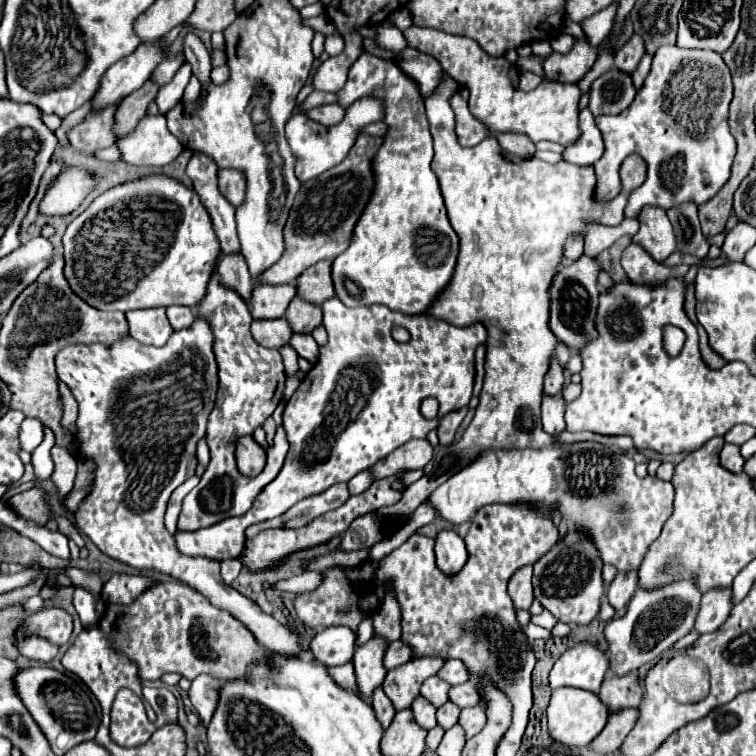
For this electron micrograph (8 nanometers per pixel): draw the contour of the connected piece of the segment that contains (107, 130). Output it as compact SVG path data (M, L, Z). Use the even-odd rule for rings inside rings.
M118 104L106 106L98 112L90 112L78 126L68 130L68 140L76 150L94 154L100 148L116 144L118 136L114 134L114 114Z

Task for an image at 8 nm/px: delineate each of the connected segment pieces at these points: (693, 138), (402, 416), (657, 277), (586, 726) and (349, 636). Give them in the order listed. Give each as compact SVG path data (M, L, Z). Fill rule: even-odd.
M678 46L658 48L652 60L652 70L644 82L644 88L636 94L634 102L618 116L598 116L596 118L596 126L600 128L604 136L604 144L606 144L604 156L594 164L596 174L598 174L596 198L612 200L622 192L620 164L624 162L626 156L638 154L642 160L646 160L648 176L642 186L630 192L628 206L626 206L626 218L636 218L640 208L646 204L668 210L670 206L678 206L680 202L692 200L696 204L702 204L710 200L730 178L730 166L736 154L736 142L728 128L730 100L732 100L732 78L720 54L710 52L710 50L682 50Z
M330 298L322 304L322 310L324 310L324 328L328 332L328 344L324 348L320 348L320 356L318 356L318 362L314 364L314 368L310 370L310 374L306 374L306 378L300 382L300 386L296 388L296 392L292 394L292 398L288 400L286 408L284 408L284 428L286 428L286 434L288 434L288 442L290 442L290 450L288 450L288 456L286 456L286 462L282 466L282 470L278 472L278 476L266 484L266 490L262 490L262 494L258 494L258 498L254 500L254 506L244 514L244 516L234 516L234 518L226 518L210 528L202 528L198 532L182 532L177 531L177 522L182 507L182 498L194 488L194 484L198 484L198 476L190 476L184 484L180 484L172 496L168 500L166 509L166 528L170 530L171 534L176 533L176 544L178 544L178 550L186 556L204 556L204 558L214 558L214 560L226 560L226 558L238 558L240 552L244 550L244 530L250 526L250 524L258 524L258 522L264 522L264 520L272 520L276 516L282 516L288 508L292 508L296 502L300 502L302 498L308 498L308 496L314 496L314 494L320 494L324 492L326 488L330 488L332 484L338 484L338 482L348 482L352 476L356 476L360 470L366 470L366 468L372 468L378 460L386 458L390 452L394 452L398 446L406 444L408 440L412 438L426 438L430 430L434 430L438 426L438 420L426 420L422 418L420 414L420 402L424 398L436 398L440 402L440 412L454 412L454 410L460 410L464 408L470 398L472 398L472 384L474 384L474 350L478 344L484 344L486 340L486 330L484 326L480 324L474 324L474 326L468 326L468 328L458 328L458 326L452 326L444 320L438 320L438 318L432 318L430 314L424 314L424 316L406 316L406 314L400 314L400 312L392 312L388 310L386 306L360 306L360 308L348 308L344 306L338 298ZM394 326L404 326L408 332L410 332L410 342L406 344L398 344L392 340L390 336L390 328Z
M638 244L628 246L622 254L622 268L626 270L628 278L636 284L656 286L668 282L670 278L682 278L689 270L686 264L680 266L660 266L652 256Z
M556 688L548 706L548 728L550 736L566 746L588 746L606 726L610 716L608 706L598 698L598 694L578 688Z
M346 626L324 628L314 636L310 650L324 666L346 664L352 660L356 650L356 632Z

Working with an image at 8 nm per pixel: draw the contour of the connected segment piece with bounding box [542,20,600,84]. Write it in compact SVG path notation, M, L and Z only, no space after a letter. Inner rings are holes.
M566 20L562 24L562 32L568 32L576 38L572 52L568 52L568 54L554 52L552 56L548 56L542 62L542 70L546 74L546 80L578 84L584 78L584 74L594 66L594 62L600 54L600 46L592 48L588 44L588 40L584 40L584 32L582 32L580 24L576 24L572 20Z

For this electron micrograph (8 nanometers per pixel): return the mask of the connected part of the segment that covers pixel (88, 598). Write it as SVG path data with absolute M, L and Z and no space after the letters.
M76 588L72 604L74 604L74 608L76 608L84 628L92 628L98 622L98 616L96 616L96 598L90 592L86 592L84 588Z

